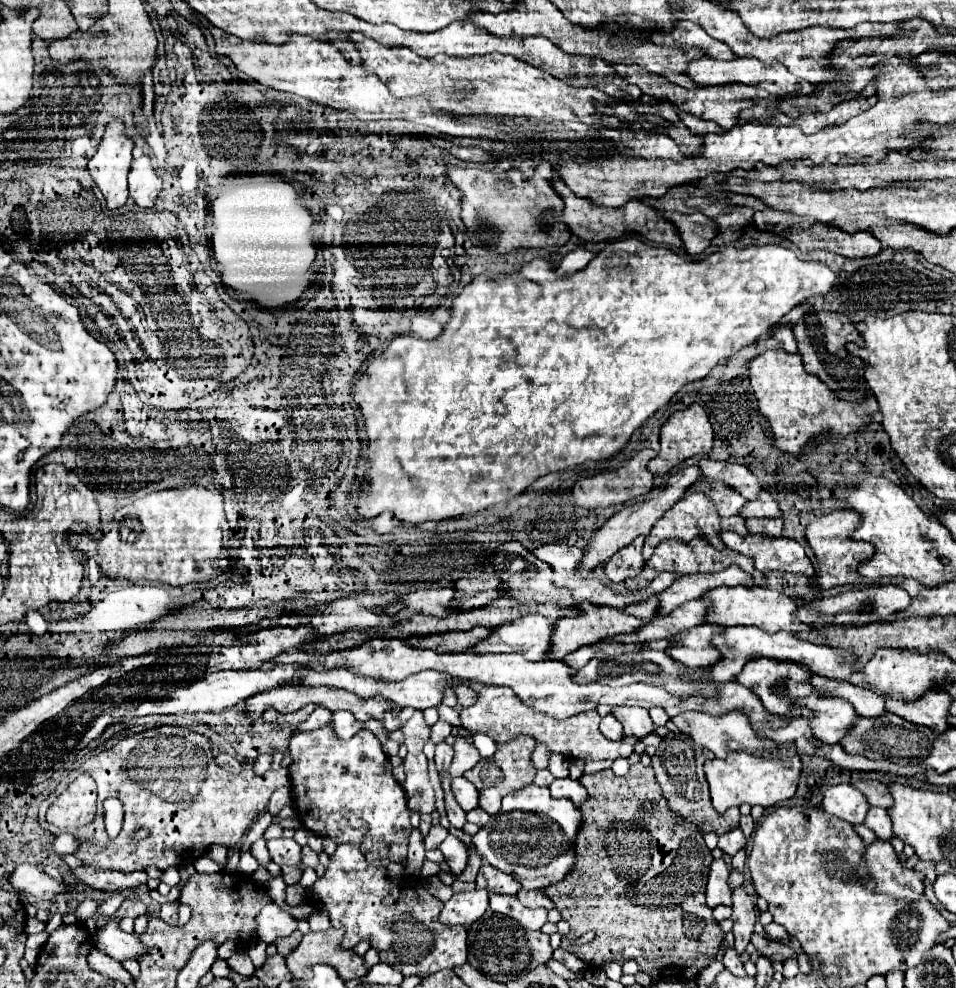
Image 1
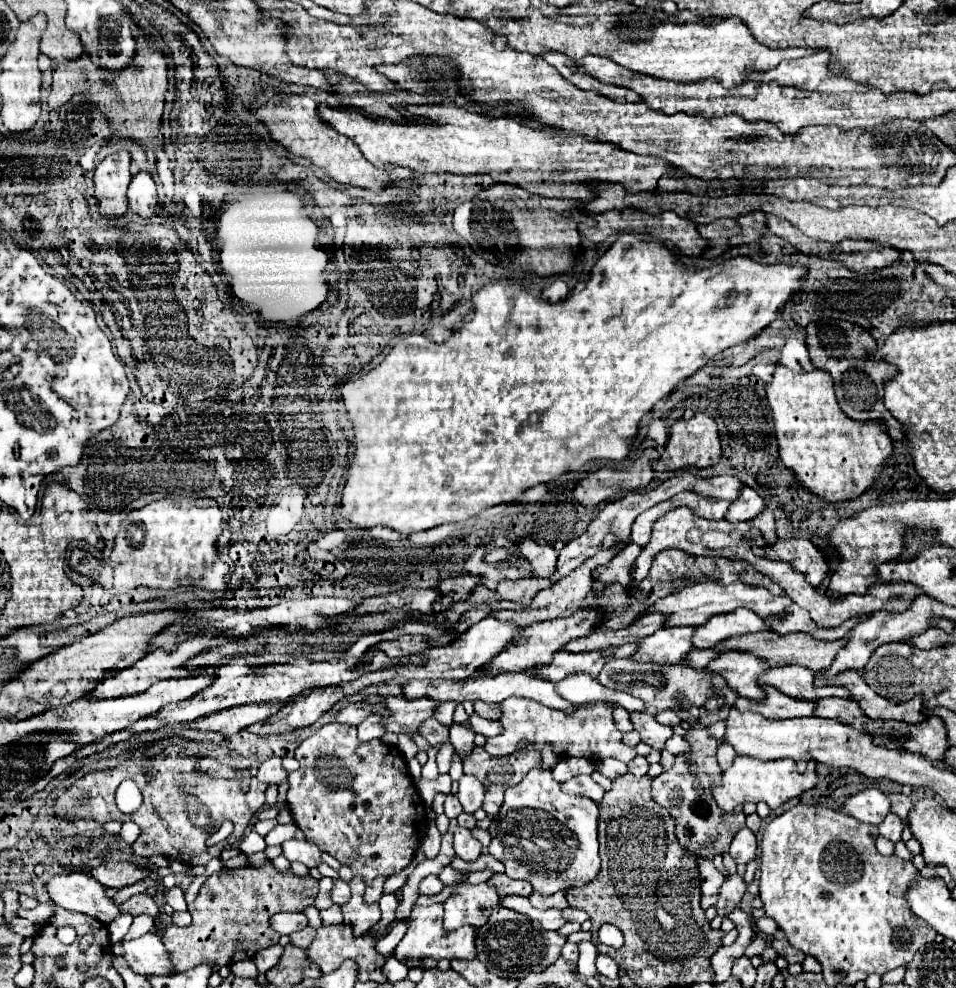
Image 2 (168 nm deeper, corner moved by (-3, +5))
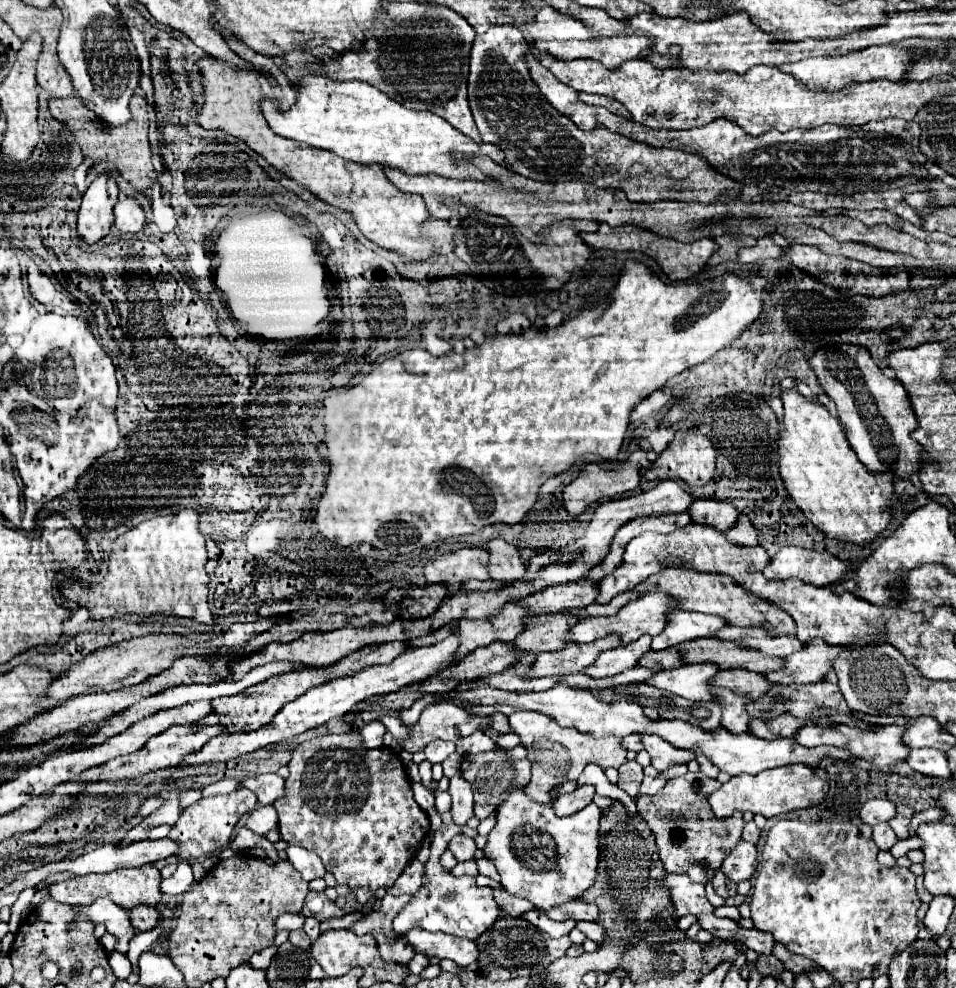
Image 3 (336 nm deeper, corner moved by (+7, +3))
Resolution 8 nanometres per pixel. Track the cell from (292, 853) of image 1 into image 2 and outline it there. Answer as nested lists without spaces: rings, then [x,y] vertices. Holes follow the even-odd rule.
[[[290,839],[282,843],[282,855],[294,863],[304,863],[306,867],[318,867],[320,859],[320,849],[318,845],[312,845],[310,841],[298,841],[298,839]]]

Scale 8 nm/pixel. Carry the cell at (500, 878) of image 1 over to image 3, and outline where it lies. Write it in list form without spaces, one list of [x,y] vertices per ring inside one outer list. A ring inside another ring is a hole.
[[[494,889],[494,899],[502,907],[502,911],[510,917],[522,917],[526,911],[536,909],[528,899],[518,899],[510,895],[506,889]]]

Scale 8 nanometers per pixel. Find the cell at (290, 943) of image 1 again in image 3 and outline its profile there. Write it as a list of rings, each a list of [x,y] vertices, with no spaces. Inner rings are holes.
[[[304,929],[292,931],[292,933],[290,933],[290,943],[292,943],[294,947],[304,949],[304,951],[308,951],[308,949],[310,949],[310,945],[312,945],[312,941],[310,941],[310,939],[308,939],[308,935],[304,933]]]

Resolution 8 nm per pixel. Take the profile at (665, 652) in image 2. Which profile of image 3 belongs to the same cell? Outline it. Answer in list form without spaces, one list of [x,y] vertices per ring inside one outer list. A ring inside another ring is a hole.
[[[648,635],[640,637],[638,641],[634,641],[630,645],[622,645],[622,647],[604,651],[602,655],[598,655],[598,659],[590,667],[584,669],[584,673],[590,675],[590,677],[596,677],[596,679],[616,675],[620,671],[626,671],[626,669],[636,667],[638,659],[646,651],[650,651],[650,637]]]

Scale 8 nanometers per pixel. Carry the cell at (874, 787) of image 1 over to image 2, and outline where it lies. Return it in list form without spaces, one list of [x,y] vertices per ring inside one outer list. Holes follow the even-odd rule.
[[[888,793],[888,799],[890,799],[890,805],[892,805],[890,811],[896,813],[898,817],[904,817],[904,821],[906,821],[908,811],[912,809],[912,799],[904,793]]]

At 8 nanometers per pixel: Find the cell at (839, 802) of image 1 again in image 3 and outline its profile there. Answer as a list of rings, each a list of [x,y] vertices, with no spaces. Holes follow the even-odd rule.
[[[870,799],[860,809],[860,819],[868,825],[878,825],[878,823],[890,821],[892,817],[896,817],[896,803],[888,799]]]

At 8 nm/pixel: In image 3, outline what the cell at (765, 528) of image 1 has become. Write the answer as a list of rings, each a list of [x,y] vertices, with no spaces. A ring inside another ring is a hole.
[[[740,515],[738,521],[734,523],[734,527],[726,531],[726,539],[730,539],[730,543],[734,543],[734,545],[752,547],[752,545],[758,545],[758,531],[750,525],[748,517]]]

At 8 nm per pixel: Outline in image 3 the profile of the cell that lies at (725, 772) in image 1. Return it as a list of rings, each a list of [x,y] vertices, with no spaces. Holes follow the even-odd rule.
[[[788,765],[788,767],[776,767],[762,771],[758,775],[736,775],[728,783],[724,783],[716,793],[708,797],[708,803],[716,817],[730,817],[734,811],[750,811],[760,813],[764,817],[776,817],[798,809],[808,809],[812,805],[818,805],[830,789],[828,775],[824,769],[810,769],[804,765]]]

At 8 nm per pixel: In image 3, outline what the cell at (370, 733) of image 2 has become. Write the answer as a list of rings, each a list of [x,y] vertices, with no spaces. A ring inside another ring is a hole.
[[[372,721],[364,729],[360,729],[360,735],[364,737],[364,745],[368,749],[384,747],[384,733],[386,733],[386,727],[380,721]]]

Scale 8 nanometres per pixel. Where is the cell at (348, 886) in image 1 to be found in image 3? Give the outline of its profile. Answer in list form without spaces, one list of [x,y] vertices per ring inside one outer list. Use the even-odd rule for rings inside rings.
[[[412,929],[406,933],[408,943],[428,957],[436,959],[452,959],[458,965],[470,965],[478,959],[478,949],[474,941],[460,939],[446,933],[428,933],[424,929]]]

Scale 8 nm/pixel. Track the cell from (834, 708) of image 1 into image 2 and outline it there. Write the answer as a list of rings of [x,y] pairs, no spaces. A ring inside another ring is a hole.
[[[764,687],[766,701],[750,701],[744,697],[738,697],[736,709],[740,711],[756,711],[768,719],[794,719],[794,717],[812,717],[816,711],[814,701],[796,701],[794,697],[788,697],[780,693],[776,687]]]

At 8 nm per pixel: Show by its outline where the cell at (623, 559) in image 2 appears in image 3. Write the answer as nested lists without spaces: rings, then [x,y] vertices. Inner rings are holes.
[[[578,579],[570,581],[558,587],[548,587],[542,593],[530,595],[522,599],[522,605],[534,613],[558,613],[558,611],[568,611],[574,607],[588,607],[590,603],[596,601],[598,595],[598,585],[590,583],[588,579]]]

